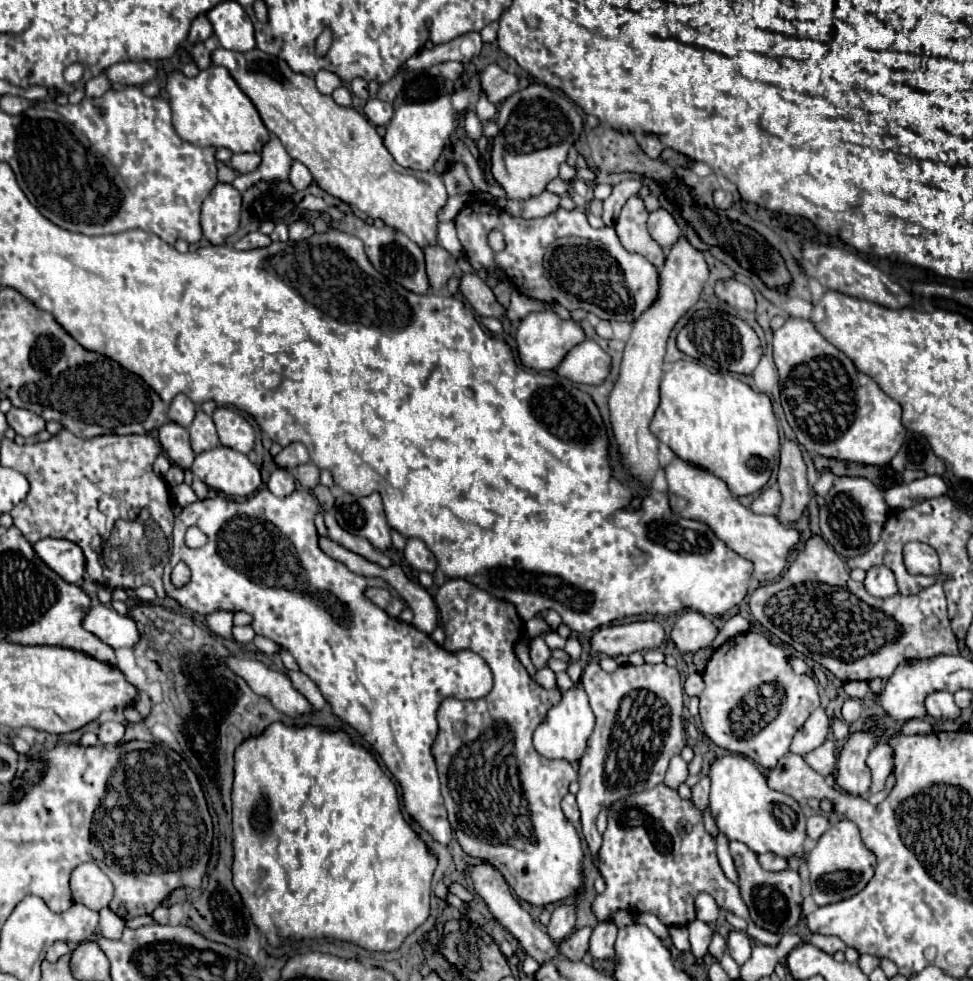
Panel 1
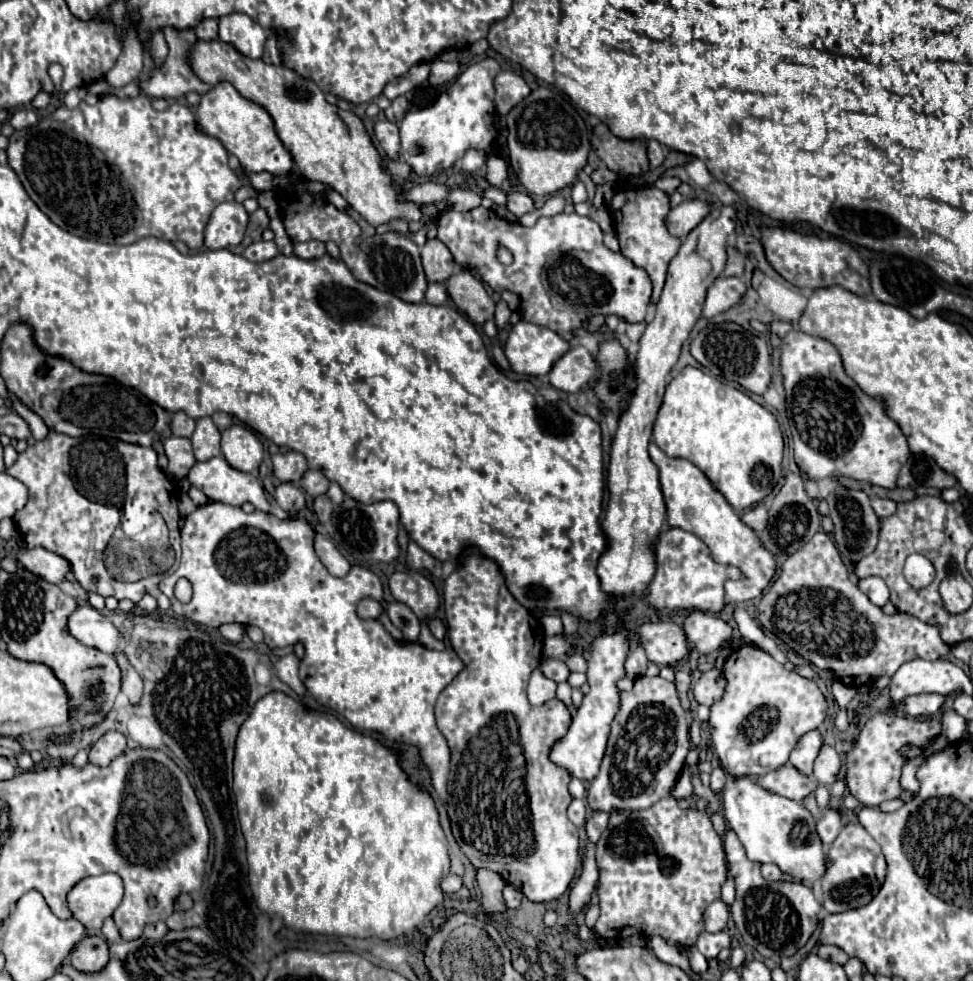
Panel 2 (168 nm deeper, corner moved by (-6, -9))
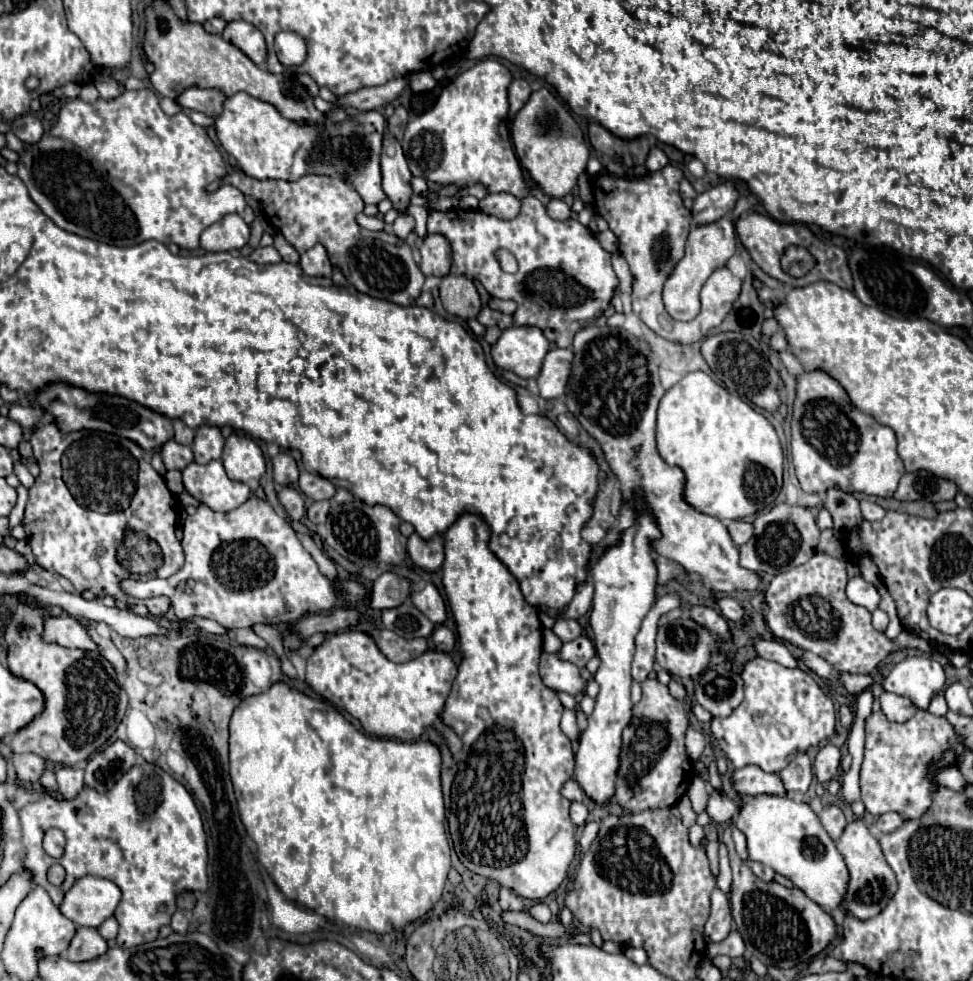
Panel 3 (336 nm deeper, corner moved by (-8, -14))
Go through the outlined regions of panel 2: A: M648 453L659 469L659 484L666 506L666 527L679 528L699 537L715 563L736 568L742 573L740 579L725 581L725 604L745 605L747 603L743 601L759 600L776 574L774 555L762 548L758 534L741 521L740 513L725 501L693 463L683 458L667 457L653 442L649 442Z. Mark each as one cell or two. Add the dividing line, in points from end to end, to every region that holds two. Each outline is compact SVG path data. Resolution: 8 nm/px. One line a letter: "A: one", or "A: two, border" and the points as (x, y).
A: one

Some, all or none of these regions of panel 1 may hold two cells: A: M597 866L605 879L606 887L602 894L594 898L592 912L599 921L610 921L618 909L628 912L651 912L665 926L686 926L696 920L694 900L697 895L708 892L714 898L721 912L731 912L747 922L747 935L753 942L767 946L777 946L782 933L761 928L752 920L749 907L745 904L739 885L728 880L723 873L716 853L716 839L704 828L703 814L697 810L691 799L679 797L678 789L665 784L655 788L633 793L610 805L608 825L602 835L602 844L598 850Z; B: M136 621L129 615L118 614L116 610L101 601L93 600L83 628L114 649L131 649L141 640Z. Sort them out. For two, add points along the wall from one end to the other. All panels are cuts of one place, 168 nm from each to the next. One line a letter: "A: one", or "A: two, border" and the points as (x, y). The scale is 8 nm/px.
A: one
B: one

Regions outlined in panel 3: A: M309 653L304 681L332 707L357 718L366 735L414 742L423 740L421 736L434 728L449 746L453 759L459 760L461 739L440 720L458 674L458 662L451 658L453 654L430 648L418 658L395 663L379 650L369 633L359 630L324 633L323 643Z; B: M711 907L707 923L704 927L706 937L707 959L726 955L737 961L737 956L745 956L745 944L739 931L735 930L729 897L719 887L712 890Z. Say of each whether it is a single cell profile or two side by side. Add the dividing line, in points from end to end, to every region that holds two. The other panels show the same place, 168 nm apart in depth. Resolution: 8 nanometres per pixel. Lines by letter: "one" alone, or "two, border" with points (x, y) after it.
A: one
B: two, border (734, 930), (721, 941), (707, 942)

